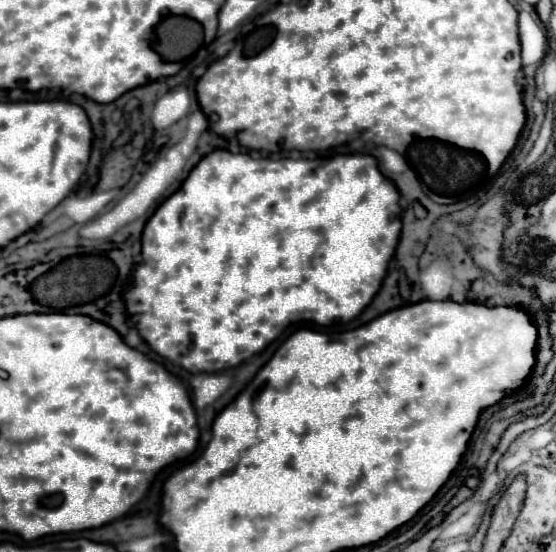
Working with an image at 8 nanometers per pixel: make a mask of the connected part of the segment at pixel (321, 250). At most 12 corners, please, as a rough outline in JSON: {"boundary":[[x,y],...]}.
{"boundary":[[213,151],[123,291],[221,373],[351,321],[401,233],[375,157]]}

